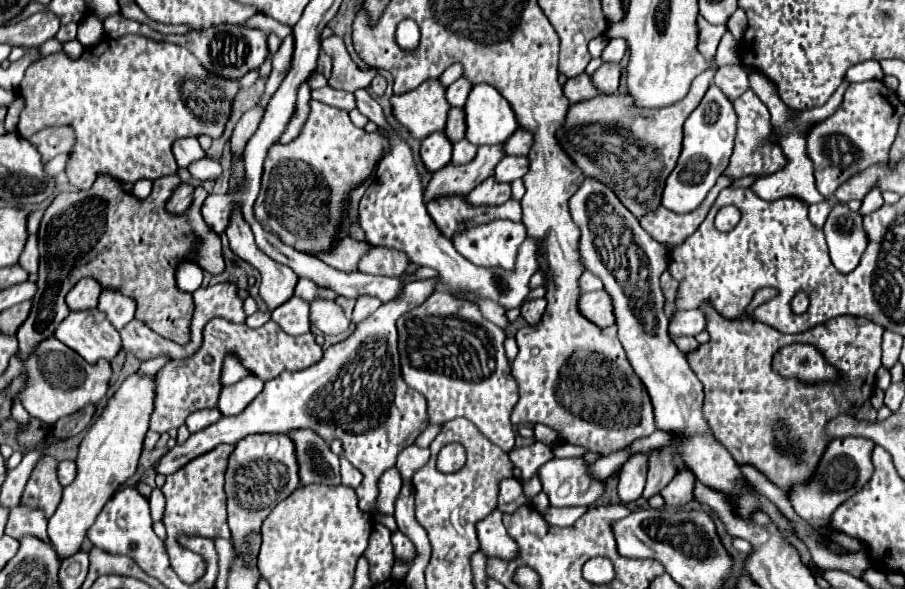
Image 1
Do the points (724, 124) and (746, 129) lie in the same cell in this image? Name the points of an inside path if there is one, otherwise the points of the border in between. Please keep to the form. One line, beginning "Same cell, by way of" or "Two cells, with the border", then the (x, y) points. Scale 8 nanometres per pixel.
Two cells, with the border (724, 174), (724, 172), (727, 170), (727, 167), (729, 166), (730, 158), (734, 149), (736, 124), (738, 121), (737, 112), (735, 111), (733, 102)

